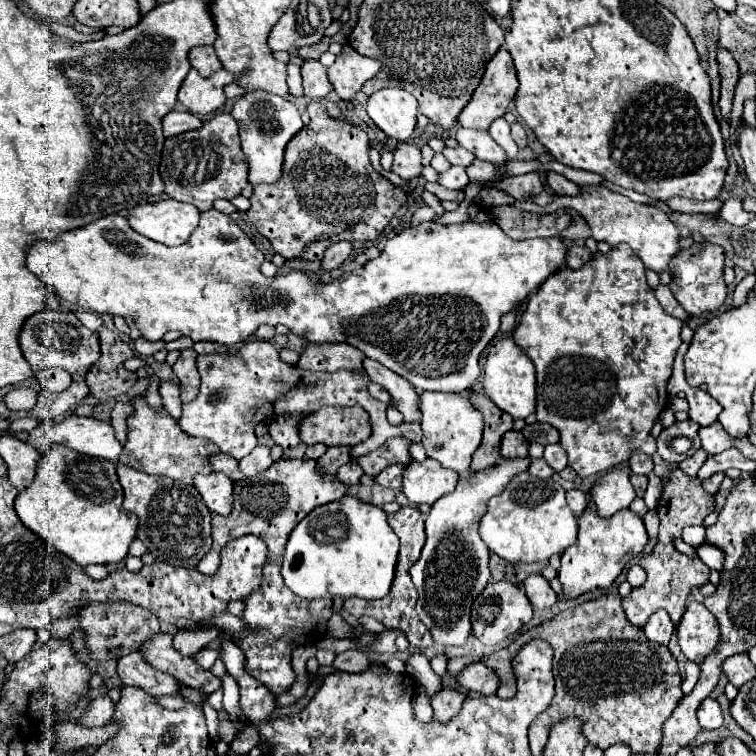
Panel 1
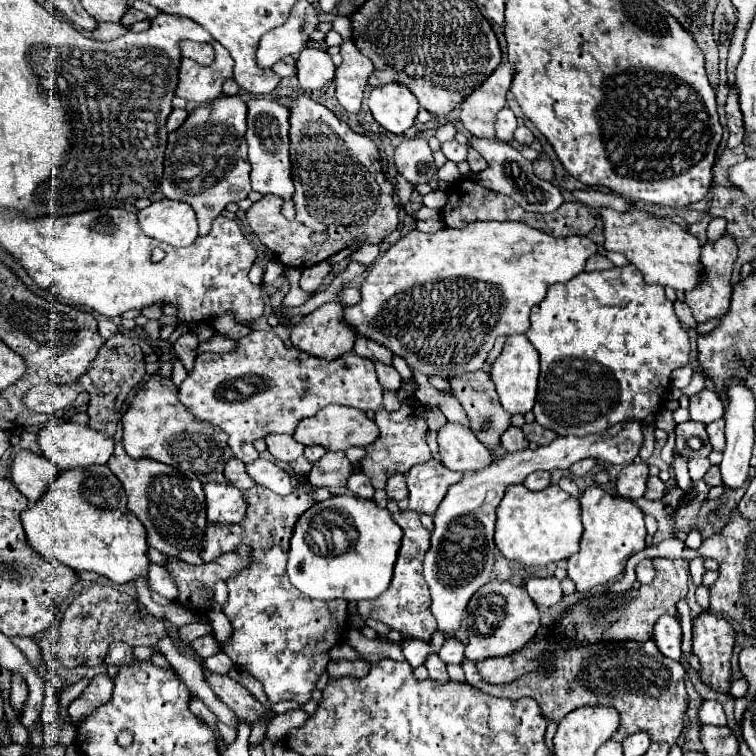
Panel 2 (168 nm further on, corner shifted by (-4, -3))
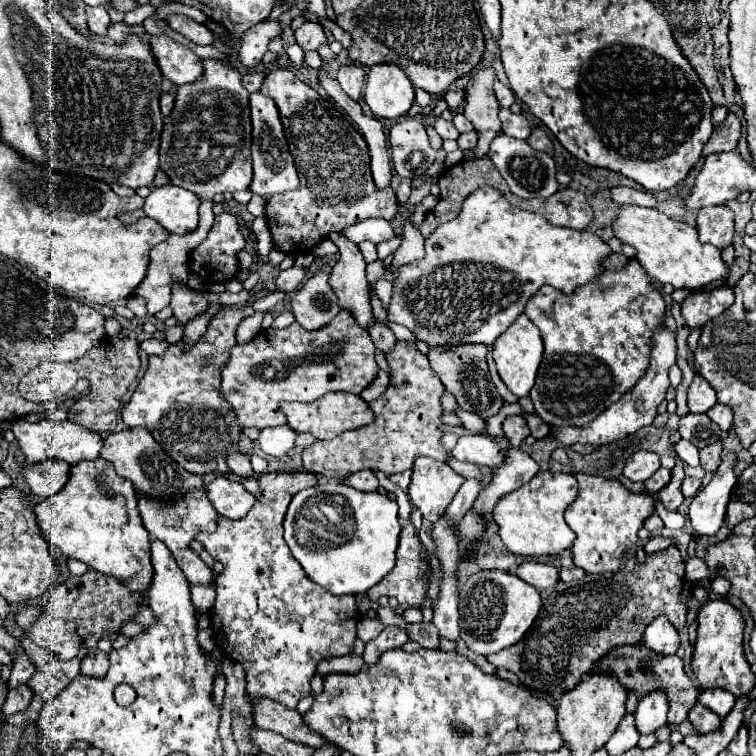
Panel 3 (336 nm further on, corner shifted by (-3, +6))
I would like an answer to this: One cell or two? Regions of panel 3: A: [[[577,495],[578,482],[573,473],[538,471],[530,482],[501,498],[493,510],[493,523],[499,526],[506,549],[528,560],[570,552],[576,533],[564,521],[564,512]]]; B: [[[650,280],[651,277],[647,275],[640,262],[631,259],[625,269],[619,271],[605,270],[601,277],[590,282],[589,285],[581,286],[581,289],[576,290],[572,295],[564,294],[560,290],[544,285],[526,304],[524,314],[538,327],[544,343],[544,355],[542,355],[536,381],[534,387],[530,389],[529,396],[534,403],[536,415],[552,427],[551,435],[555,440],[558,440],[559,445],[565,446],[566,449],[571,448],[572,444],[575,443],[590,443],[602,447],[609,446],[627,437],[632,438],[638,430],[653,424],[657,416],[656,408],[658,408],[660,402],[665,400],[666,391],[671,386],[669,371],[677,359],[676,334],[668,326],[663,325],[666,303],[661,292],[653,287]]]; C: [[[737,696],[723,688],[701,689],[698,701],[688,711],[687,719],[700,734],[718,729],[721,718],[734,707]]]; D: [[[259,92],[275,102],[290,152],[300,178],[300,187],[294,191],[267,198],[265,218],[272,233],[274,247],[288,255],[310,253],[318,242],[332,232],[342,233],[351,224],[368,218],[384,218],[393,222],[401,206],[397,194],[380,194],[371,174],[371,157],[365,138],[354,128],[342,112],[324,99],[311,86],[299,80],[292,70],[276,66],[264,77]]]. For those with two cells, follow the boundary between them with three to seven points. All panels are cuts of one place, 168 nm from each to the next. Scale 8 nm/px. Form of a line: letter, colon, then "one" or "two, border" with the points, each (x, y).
A: one
B: two, border (662, 324), (650, 333), (649, 359), (645, 372), (628, 391), (584, 425), (552, 428)
C: two, border (698, 701), (711, 709), (720, 719)
D: one

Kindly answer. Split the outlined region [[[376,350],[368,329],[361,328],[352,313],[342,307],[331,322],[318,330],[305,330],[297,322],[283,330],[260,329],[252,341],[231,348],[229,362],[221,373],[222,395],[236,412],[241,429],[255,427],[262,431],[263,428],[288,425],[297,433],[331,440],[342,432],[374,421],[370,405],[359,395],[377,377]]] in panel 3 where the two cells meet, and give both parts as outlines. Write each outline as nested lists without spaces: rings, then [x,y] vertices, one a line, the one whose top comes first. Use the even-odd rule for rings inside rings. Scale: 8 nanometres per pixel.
[[[342,307],[331,322],[319,327],[318,330],[305,330],[297,322],[283,330],[260,329],[252,341],[242,345],[235,344],[231,348],[229,362],[221,373],[222,395],[236,412],[241,429],[255,427],[262,431],[263,428],[287,425],[286,415],[279,407],[283,401],[314,402],[329,392],[339,391],[360,395],[377,377],[379,366],[375,358],[376,350],[368,329],[361,328],[352,313]]]
[[[329,392],[314,402],[298,403],[283,401],[280,410],[286,415],[287,425],[297,433],[312,434],[318,440],[331,440],[342,432],[355,430],[374,421],[374,412],[362,396],[349,392]]]

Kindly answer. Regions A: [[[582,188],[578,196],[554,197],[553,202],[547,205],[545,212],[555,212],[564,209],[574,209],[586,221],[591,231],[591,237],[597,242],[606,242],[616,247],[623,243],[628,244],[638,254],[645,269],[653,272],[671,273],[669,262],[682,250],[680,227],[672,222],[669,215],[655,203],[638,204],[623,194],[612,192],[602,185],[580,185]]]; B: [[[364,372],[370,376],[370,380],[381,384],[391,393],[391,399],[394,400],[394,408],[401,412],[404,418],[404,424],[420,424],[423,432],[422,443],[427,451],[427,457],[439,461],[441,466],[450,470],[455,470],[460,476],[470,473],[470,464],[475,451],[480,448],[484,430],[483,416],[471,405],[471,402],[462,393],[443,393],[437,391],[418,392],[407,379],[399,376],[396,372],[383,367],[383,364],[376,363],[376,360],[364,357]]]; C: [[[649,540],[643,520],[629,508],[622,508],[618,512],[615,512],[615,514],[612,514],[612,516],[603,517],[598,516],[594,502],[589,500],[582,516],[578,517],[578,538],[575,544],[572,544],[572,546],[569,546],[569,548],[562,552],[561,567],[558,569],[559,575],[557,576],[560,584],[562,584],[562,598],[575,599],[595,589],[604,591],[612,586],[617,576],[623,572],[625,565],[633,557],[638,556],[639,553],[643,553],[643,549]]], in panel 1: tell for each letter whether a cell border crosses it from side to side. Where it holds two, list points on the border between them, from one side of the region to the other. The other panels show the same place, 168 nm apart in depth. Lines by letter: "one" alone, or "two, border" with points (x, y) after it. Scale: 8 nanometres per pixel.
A: one
B: two, border (419, 392), (417, 395), (417, 405), (421, 415), (419, 423)
C: one

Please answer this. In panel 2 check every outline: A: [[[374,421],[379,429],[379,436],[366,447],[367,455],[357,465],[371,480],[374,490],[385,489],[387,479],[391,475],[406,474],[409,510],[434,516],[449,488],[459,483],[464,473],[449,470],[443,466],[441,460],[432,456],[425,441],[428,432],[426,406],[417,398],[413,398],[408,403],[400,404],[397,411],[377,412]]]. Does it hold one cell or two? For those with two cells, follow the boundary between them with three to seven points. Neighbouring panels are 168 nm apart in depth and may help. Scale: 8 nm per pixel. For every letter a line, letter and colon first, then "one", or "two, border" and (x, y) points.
A: two, border (432, 456), (425, 462), (415, 464), (405, 473)

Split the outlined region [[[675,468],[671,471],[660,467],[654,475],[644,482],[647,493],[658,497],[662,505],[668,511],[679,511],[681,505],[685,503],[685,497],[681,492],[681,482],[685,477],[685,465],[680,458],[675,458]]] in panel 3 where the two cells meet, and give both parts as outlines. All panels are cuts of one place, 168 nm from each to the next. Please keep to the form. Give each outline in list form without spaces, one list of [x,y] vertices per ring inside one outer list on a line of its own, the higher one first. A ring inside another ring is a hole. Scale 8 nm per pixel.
[[[676,456],[675,458],[675,468],[672,469],[672,477],[670,479],[670,483],[667,484],[663,490],[657,492],[656,497],[661,501],[662,505],[668,511],[679,511],[681,505],[685,503],[685,497],[681,492],[681,482],[685,477],[684,467],[685,465],[680,461],[680,458]]]
[[[660,467],[654,475],[650,476],[648,480],[644,482],[644,487],[647,490],[647,493],[656,496],[657,492],[663,490],[670,483],[672,477],[672,471],[667,468]]]

